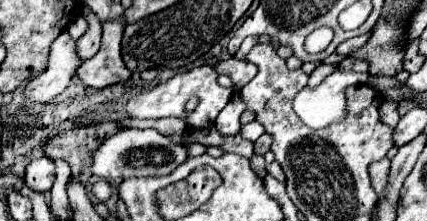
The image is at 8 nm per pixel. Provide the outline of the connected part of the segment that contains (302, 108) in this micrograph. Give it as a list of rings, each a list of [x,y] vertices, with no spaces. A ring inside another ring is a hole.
[[[334,71],[316,89],[304,87],[292,101],[296,115],[312,129],[322,129],[336,121],[344,121],[348,113],[344,89],[352,83],[366,83],[366,73]]]

